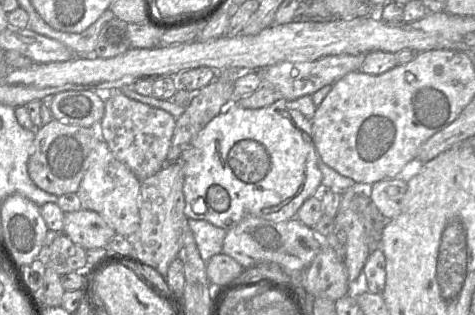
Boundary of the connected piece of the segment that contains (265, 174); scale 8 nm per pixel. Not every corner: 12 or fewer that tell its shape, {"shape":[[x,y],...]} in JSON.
{"shape":[[228,102],[180,156],[184,214],[229,230],[319,195],[311,120]]}

